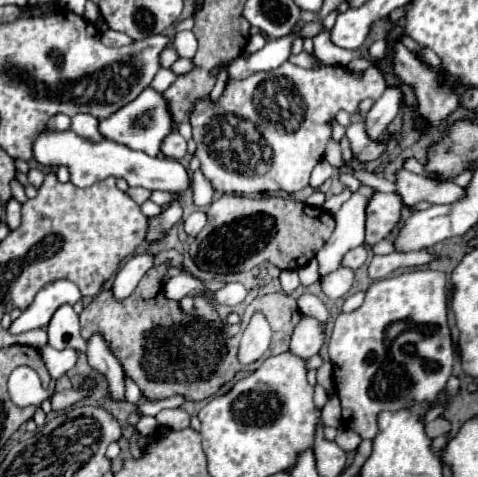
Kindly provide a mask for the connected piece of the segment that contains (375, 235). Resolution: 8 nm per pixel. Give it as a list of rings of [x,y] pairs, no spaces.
[[[377,193],[369,201],[367,211],[367,235],[365,243],[375,245],[385,239],[393,227],[397,227],[401,217],[401,201],[395,193]]]

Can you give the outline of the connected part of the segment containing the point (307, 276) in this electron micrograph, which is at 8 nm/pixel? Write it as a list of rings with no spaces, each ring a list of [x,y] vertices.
[[[311,259],[305,267],[299,269],[299,279],[303,285],[313,285],[319,281],[319,265],[315,259]]]

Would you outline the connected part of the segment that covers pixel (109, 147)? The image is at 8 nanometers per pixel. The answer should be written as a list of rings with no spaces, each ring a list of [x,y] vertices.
[[[49,129],[43,131],[33,143],[33,153],[41,165],[67,165],[69,173],[71,173],[71,181],[77,187],[89,187],[109,175],[123,177],[133,187],[137,185],[137,187],[145,187],[151,191],[159,189],[159,191],[169,191],[175,195],[181,195],[191,187],[187,167],[175,159],[149,157],[141,151],[133,151],[133,149],[119,145],[115,141],[109,141],[109,139],[91,143],[91,141],[75,135],[73,131],[61,131],[61,133],[49,131]]]

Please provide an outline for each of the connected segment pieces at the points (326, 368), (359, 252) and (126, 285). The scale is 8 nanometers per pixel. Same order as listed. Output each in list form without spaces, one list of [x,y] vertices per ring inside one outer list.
[[[325,361],[319,369],[317,369],[317,383],[325,387],[325,391],[331,395],[335,391],[335,381],[333,381],[333,367],[329,361]]]
[[[361,245],[361,247],[355,247],[355,249],[351,249],[345,257],[343,257],[343,261],[341,261],[341,265],[343,267],[349,267],[349,269],[359,269],[363,263],[365,263],[365,259],[367,259],[367,249]]]
[[[145,251],[139,255],[133,255],[117,273],[115,281],[113,281],[113,293],[117,295],[117,299],[125,299],[133,293],[133,289],[137,287],[137,283],[141,281],[141,277],[147,273],[147,269],[153,267],[153,253]]]

